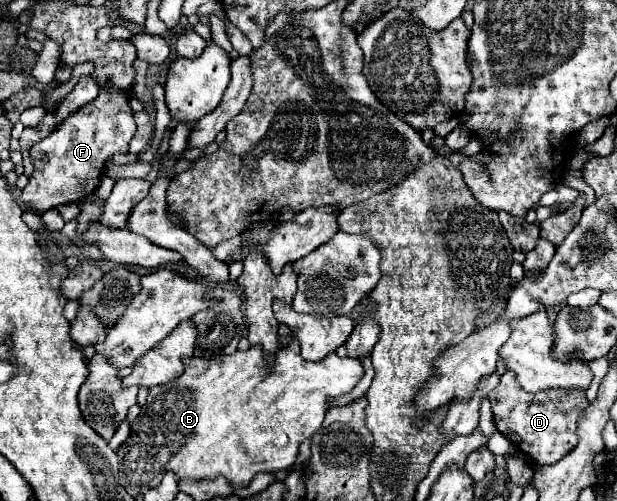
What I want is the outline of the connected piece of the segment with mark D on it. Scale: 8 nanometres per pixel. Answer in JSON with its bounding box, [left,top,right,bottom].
[488,370,590,464]

